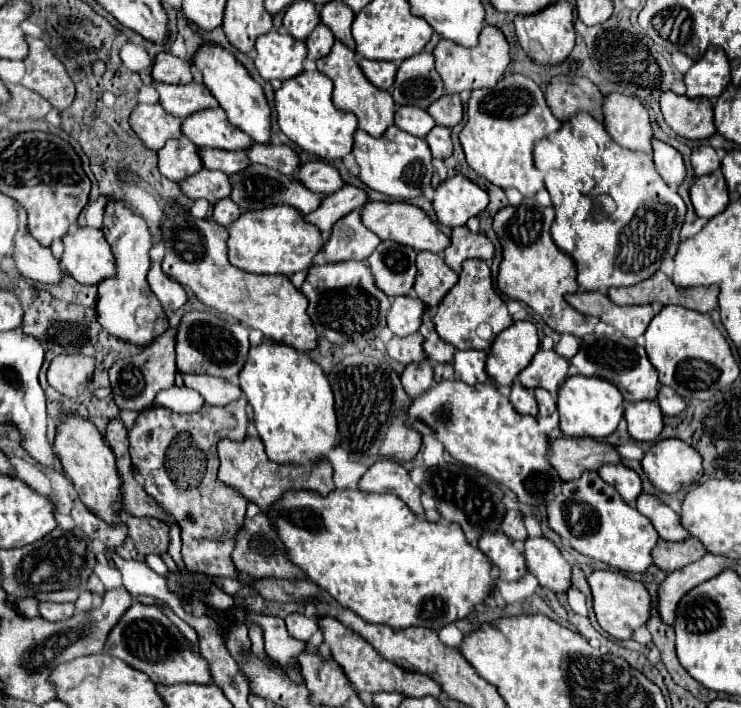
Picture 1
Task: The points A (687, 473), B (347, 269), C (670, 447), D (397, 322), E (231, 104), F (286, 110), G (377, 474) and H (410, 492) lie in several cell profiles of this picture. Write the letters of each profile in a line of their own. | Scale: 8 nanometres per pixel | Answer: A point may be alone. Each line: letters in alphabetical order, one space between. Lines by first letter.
A C
B
D
E
F
G H

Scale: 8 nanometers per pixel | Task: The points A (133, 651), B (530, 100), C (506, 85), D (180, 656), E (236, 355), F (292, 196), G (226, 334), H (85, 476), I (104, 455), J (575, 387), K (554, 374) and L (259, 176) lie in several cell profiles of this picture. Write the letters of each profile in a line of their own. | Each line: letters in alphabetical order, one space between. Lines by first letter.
A D
B C
E G
F L
H I
J
K

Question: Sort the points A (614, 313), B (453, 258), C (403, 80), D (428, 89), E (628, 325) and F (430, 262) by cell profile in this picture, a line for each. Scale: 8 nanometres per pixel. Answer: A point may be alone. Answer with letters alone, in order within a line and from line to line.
A E
B
C D
F

